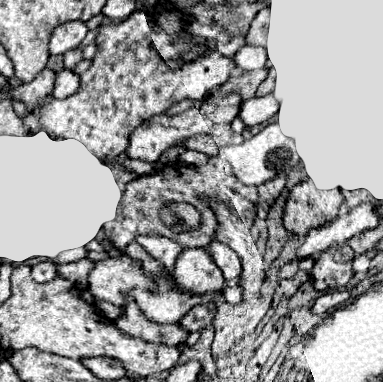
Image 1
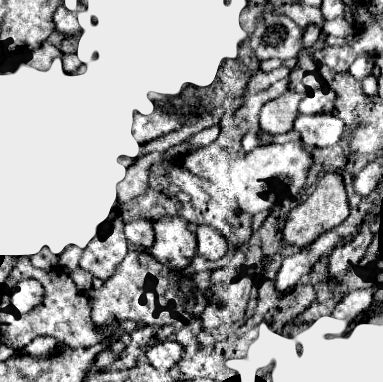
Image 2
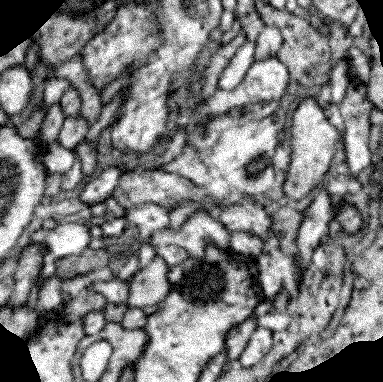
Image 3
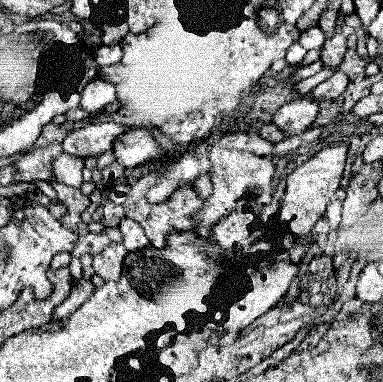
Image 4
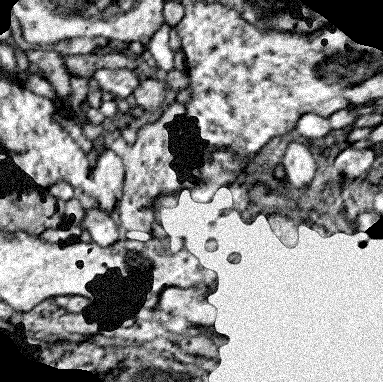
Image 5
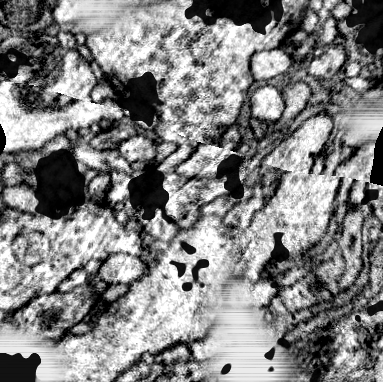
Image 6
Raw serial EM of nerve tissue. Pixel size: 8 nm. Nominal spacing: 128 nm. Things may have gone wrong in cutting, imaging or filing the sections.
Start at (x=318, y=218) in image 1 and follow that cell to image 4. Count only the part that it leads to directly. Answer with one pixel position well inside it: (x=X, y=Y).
(x=315, y=185)

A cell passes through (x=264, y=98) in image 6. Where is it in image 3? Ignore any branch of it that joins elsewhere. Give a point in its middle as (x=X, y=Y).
(x=270, y=79)

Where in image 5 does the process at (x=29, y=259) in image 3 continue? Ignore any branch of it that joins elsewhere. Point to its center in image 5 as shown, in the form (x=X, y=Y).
(x=84, y=66)

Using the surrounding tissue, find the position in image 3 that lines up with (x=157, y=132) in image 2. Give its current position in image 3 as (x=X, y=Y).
(x=123, y=166)

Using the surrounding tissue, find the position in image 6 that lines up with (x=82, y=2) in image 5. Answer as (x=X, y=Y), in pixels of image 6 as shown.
(x=43, y=110)

